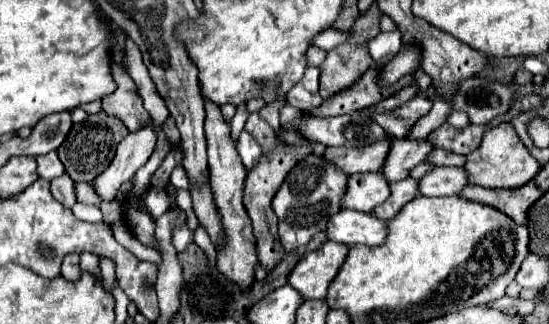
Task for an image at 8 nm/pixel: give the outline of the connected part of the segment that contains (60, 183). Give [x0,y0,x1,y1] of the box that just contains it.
[52,174,76,208]

